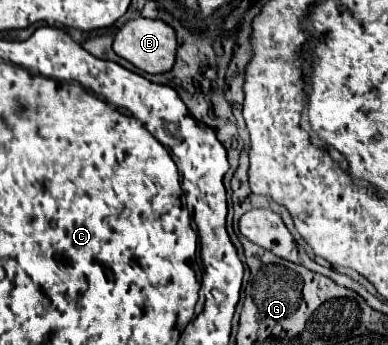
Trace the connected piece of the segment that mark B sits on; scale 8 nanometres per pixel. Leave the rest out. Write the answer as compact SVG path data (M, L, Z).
M146 17L130 19L128 23L124 23L124 27L116 33L116 39L114 39L114 53L124 57L134 67L138 67L146 73L170 71L176 61L176 47L178 47L176 31L160 19L146 19Z

